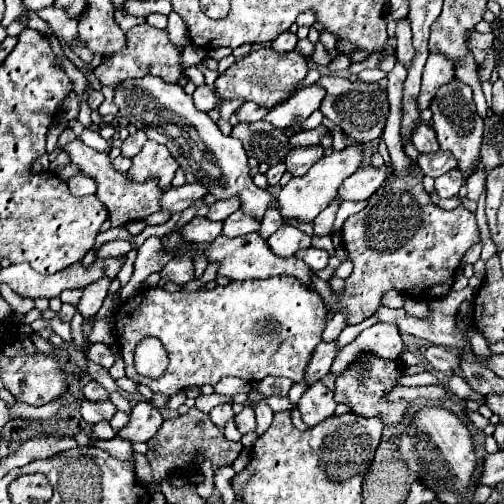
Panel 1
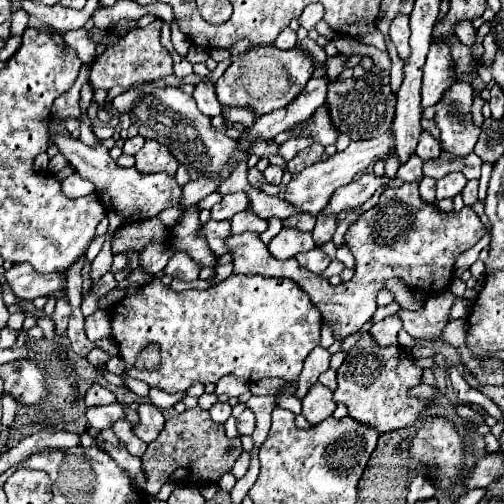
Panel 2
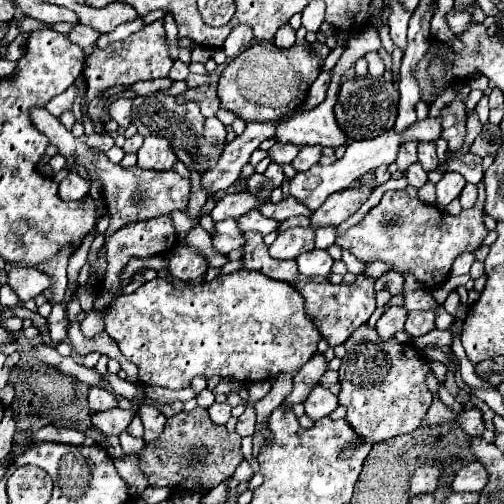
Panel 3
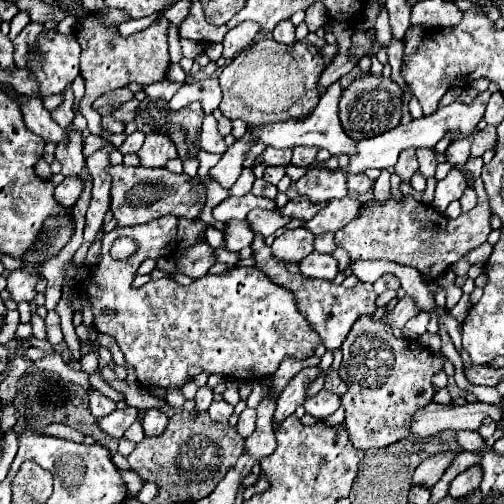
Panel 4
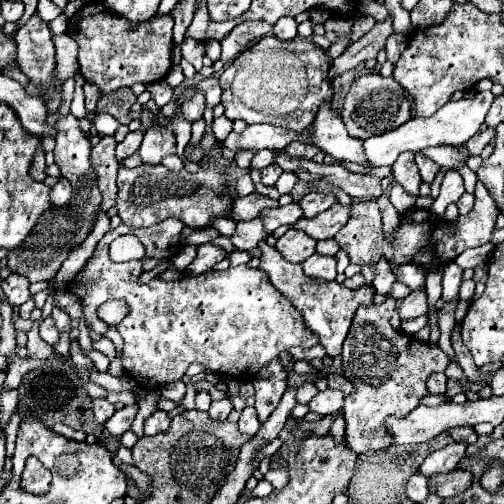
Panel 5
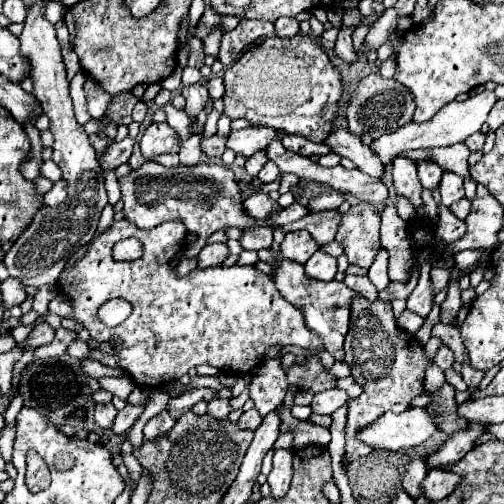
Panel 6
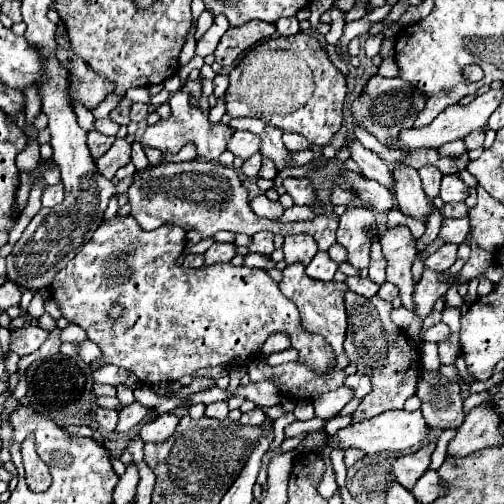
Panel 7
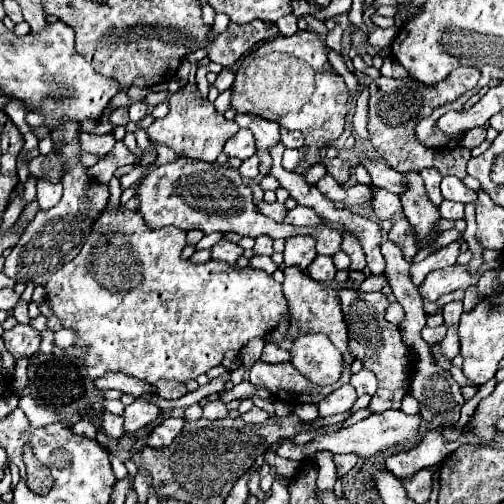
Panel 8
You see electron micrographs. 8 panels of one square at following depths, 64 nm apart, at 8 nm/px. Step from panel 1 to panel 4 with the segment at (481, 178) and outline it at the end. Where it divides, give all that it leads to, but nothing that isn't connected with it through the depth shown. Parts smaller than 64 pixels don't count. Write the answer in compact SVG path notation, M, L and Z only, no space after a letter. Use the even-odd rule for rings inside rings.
M468 186L468 188L464 190L464 196L460 198L460 206L462 206L462 212L468 212L470 208L476 206L476 192L474 192L472 186Z

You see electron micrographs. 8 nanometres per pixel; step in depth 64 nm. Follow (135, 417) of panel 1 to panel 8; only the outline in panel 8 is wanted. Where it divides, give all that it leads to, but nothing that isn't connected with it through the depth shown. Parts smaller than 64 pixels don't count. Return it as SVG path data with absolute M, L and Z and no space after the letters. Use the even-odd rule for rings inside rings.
M172 416L166 418L162 424L158 424L158 426L148 434L146 444L152 446L152 448L164 448L164 446L172 444L172 440L180 434L182 424L184 424L184 418L172 418Z

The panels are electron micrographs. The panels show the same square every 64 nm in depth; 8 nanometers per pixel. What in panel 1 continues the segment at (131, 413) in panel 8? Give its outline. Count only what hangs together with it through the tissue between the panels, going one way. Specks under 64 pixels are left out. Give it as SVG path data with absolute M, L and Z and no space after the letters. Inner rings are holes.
M84 400L80 412L82 412L82 418L88 424L96 424L100 420L110 420L114 416L116 408L114 408L114 404L110 400L106 400L106 402L90 402L90 400Z

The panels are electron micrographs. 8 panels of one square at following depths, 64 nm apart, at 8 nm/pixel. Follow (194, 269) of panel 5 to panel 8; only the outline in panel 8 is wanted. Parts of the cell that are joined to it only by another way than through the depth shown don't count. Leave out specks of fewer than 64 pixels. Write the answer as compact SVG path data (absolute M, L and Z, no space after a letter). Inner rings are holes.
M220 240L216 246L212 246L212 260L222 260L228 264L234 264L240 254L242 254L242 248L228 240Z

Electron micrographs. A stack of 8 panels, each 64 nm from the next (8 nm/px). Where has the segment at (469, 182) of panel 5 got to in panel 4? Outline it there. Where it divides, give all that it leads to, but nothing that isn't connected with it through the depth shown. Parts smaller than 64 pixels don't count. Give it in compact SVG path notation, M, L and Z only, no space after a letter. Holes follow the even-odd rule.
M476 130L468 137L452 142L446 150L446 159L453 167L464 166L470 156L470 147L474 140Z

